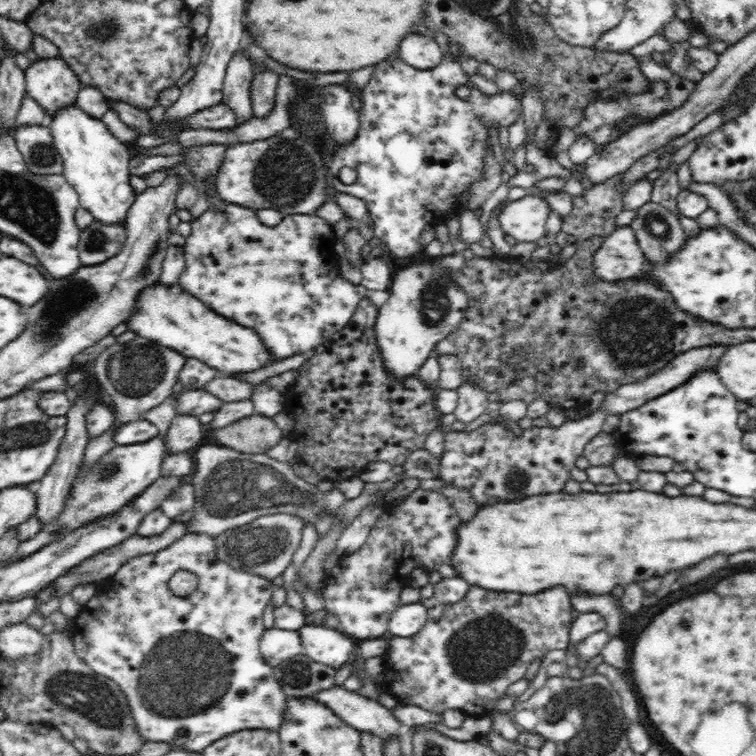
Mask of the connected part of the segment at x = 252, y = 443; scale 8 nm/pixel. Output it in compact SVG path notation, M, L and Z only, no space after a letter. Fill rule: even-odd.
M256 413L224 428L212 428L212 434L218 444L244 454L266 454L285 436L273 418Z

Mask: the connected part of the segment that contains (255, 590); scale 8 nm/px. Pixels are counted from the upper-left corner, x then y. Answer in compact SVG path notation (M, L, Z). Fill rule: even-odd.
M186 532L182 538L176 540L172 545L168 545L168 548L132 558L128 563L124 563L124 566L114 576L104 580L98 587L99 594L94 595L83 606L82 617L73 620L70 634L75 644L75 651L96 674L112 680L120 688L130 707L137 733L145 739L146 743L167 742L178 749L201 753L208 744L212 744L212 742L216 742L228 734L240 732L240 730L252 728L278 730L283 723L283 716L290 698L286 697L283 689L277 685L274 667L266 663L259 649L260 640L265 630L263 626L264 611L268 602L271 602L272 593L275 589L270 581L257 575L235 570L228 563L219 560L217 558L217 546L212 537L199 532ZM178 570L188 570L188 572L196 575L199 584L198 589L192 595L177 597L170 591L168 587L170 578Z

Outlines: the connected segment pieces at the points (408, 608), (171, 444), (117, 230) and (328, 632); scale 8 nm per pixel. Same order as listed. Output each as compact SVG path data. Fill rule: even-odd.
M422 602L417 604L404 604L393 613L388 624L388 637L414 636L420 632L426 622L428 622L428 608Z
M189 414L176 415L170 423L166 436L166 448L171 453L180 453L195 449L202 442L205 429L196 416Z
M93 219L90 226L82 228L77 249L83 266L102 264L116 256L125 243L127 232L124 224L104 224Z
M305 624L298 632L304 654L314 662L338 670L353 658L353 651L356 650L354 639L340 630Z

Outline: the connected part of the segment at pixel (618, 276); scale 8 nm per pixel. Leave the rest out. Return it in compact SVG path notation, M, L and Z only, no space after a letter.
M629 226L617 227L612 234L602 237L600 248L594 252L594 275L602 281L619 281L626 279L646 279L648 260L638 246L636 233Z

